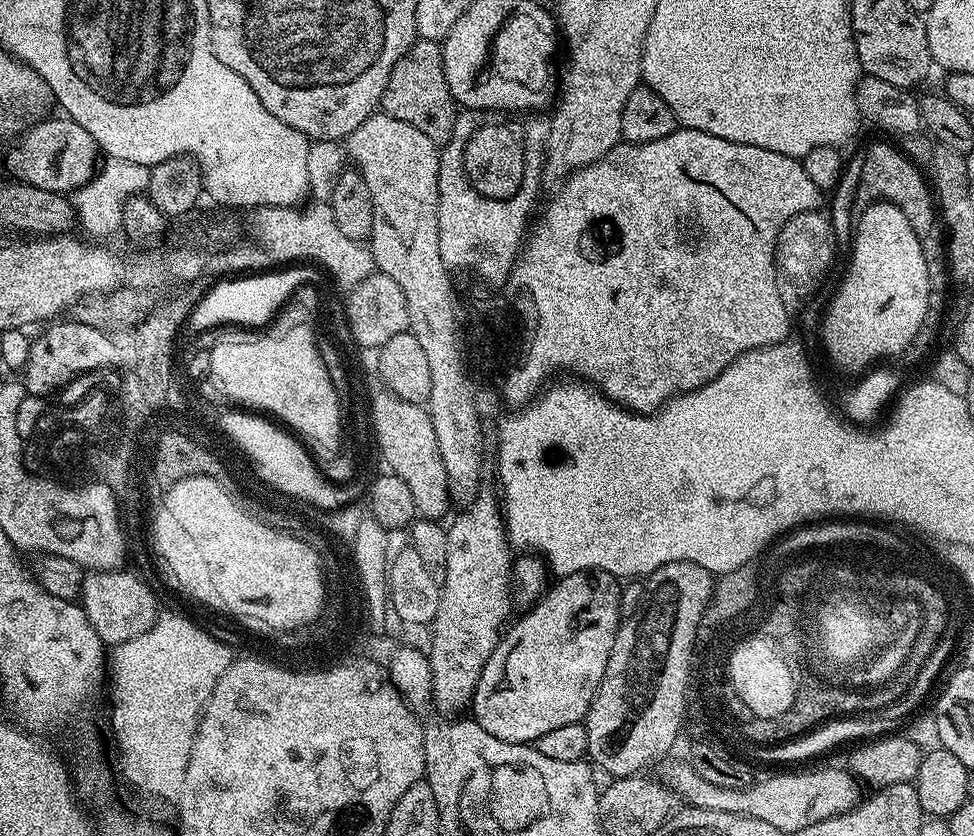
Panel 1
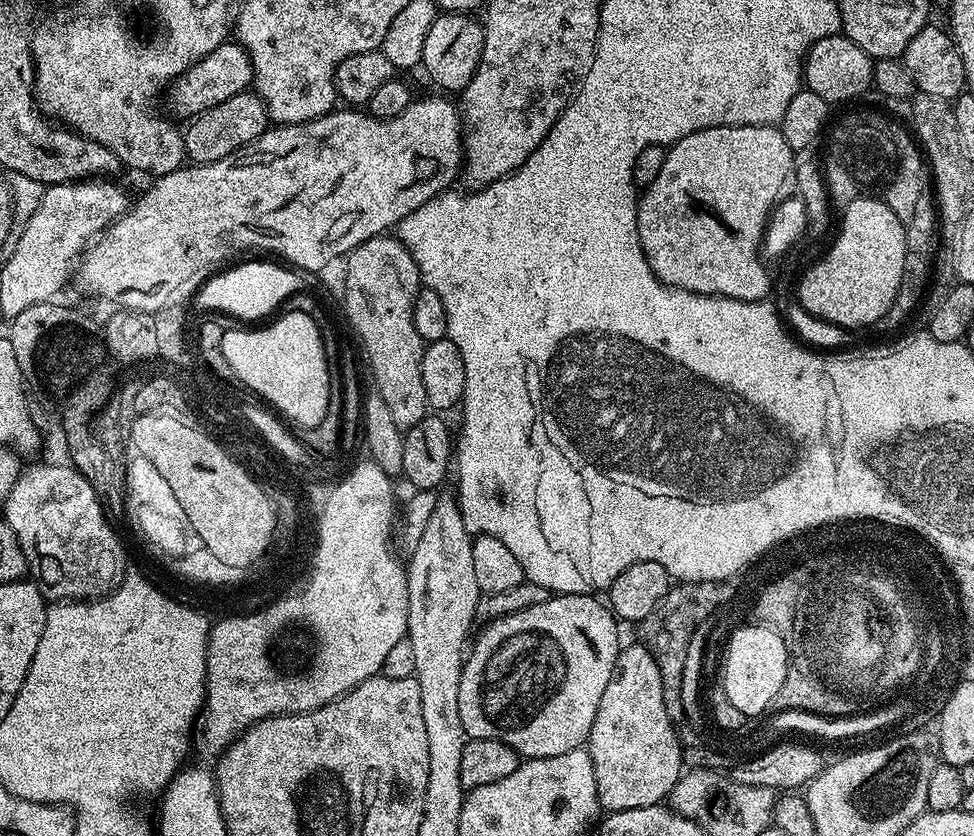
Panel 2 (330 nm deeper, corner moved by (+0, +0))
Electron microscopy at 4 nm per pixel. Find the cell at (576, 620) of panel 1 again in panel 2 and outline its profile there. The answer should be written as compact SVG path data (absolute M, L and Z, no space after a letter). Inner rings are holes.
M553 594L546 602L523 608L520 612L509 612L498 620L485 623L480 637L471 645L467 653L462 678L458 682L458 718L462 718L465 737L477 740L478 738L494 738L506 746L510 746L522 758L537 760L538 758L554 758L558 754L566 754L575 748L587 745L588 735L594 726L594 714L598 714L598 706L602 702L602 694L612 680L616 671L616 655L618 654L619 639L617 632L611 632L618 624L615 616L603 603L596 601L595 595L565 596Z

